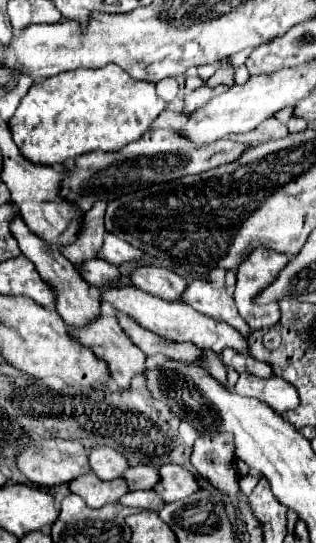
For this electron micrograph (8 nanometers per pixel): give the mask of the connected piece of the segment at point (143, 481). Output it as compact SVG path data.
M135 466L123 472L123 480L129 490L147 490L155 486L155 480L159 480L159 474L157 474L157 468L153 466Z

